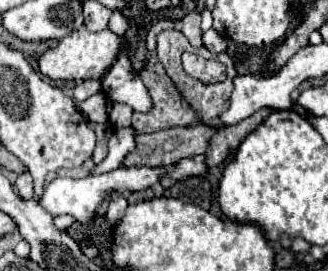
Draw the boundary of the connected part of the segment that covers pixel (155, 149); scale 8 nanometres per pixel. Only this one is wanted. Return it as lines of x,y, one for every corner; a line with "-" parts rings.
195,125
195,127
173,127
167,131
155,131
147,135
137,135
137,149
129,153
123,165
171,165
171,161
179,161
179,157
191,157
195,153
205,153
209,147
209,139
217,133
217,127

